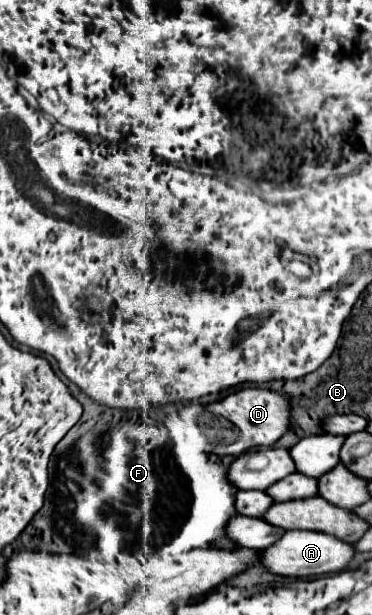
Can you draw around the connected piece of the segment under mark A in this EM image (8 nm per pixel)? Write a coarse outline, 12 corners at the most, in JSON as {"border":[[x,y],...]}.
{"border":[[290,530],[258,552],[270,574],[308,578],[346,570],[352,544]]}

